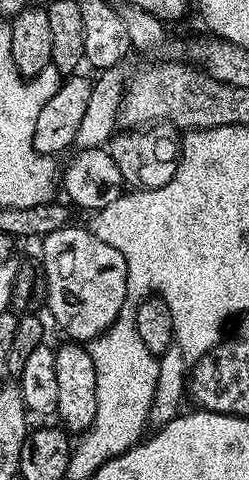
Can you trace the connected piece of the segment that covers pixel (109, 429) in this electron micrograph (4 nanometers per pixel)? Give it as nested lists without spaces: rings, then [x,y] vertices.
[[[131,314],[119,315],[108,328],[89,344],[91,357],[93,358],[93,370],[97,370],[97,414],[95,421],[82,433],[83,448],[87,456],[94,462],[112,460],[125,450],[129,450],[140,439],[143,424],[148,423],[150,406],[147,400],[153,402],[154,390],[157,380],[151,380],[151,376],[158,376],[159,361],[154,364],[151,361],[156,359],[155,355],[141,342],[141,334],[137,334],[135,317]]]

